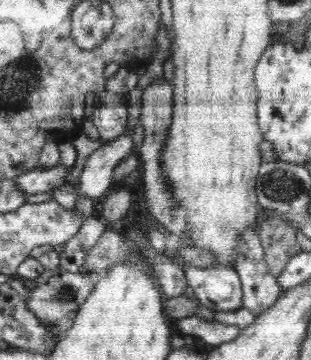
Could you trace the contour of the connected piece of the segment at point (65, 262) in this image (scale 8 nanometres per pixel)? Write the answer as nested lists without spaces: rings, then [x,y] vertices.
[[[93,215],[84,218],[83,226],[75,238],[69,239],[65,244],[54,246],[54,251],[60,258],[60,267],[71,273],[84,272],[88,252],[107,229],[108,226],[103,225],[99,218]]]

